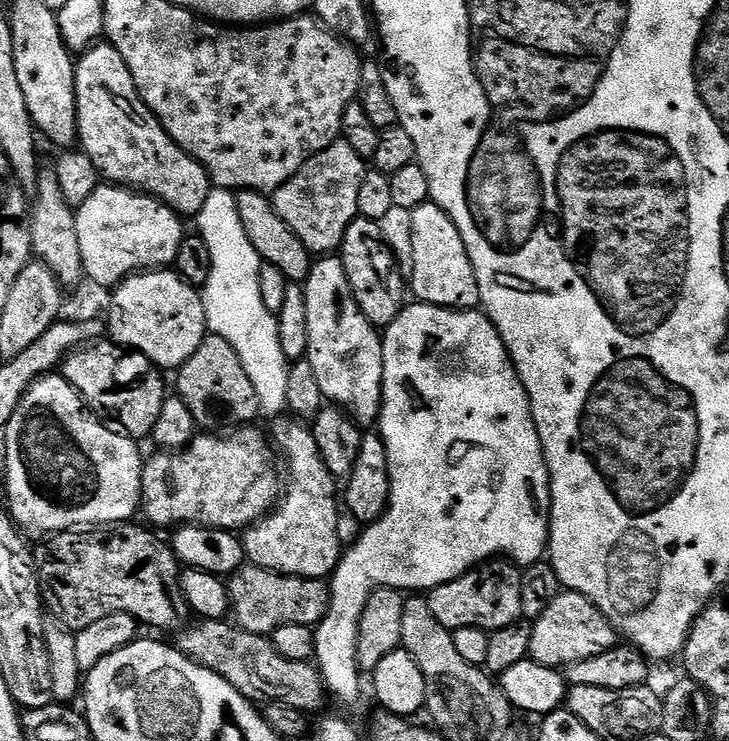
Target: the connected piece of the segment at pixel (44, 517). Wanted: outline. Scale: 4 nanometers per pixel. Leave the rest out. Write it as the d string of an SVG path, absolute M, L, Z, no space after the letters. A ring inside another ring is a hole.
M49 374L41 376L40 379L32 383L26 391L24 397L18 402L16 412L10 418L10 422L2 430L4 436L4 476L8 479L8 501L6 507L11 515L13 524L20 529L21 533L29 537L40 536L47 538L58 532L71 532L73 530L88 530L93 526L103 526L105 524L123 524L131 521L132 516L137 515L142 504L140 491L142 490L142 474L144 473L144 460L140 452L136 449L137 441L133 437L125 436L123 432L115 427L109 426L103 419L97 418L84 403L77 392L68 385L67 380L60 374Z

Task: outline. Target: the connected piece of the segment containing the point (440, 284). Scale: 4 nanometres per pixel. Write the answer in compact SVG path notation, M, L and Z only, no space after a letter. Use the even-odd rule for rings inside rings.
M434 202L418 206L412 212L414 222L414 270L410 292L422 304L453 310L476 310L481 307L478 278L466 254L466 242L458 234L458 226Z

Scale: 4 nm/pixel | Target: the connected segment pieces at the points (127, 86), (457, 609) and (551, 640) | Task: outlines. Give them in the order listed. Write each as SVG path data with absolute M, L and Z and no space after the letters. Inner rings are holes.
M107 42L97 43L76 60L76 117L78 118L79 147L92 159L94 166L100 171L101 177L103 177L105 181L111 182L116 186L123 186L129 190L139 190L141 193L149 196L155 196L156 199L161 200L167 208L173 208L175 212L180 213L181 217L199 217L202 206L206 206L206 198L214 190L212 181L208 179L208 171L194 158L190 158L190 154L186 154L181 150L170 138L170 134L166 134L166 130L160 125L156 115L142 102L142 98L134 86L134 78L130 74L130 70L126 66L126 62L122 62L122 54L118 54L118 50L114 50L112 45Z
M485 562L466 575L459 576L457 580L431 589L426 599L430 610L434 610L434 618L438 618L438 622L442 622L442 626L450 630L509 628L512 624L520 624L524 615L521 575L521 569L511 563Z
M567 590L561 591L560 596L554 598L550 606L546 606L546 610L531 625L531 629L531 659L538 661L542 666L557 670L601 656L604 652L612 651L618 644L616 629L601 616L591 600L587 600L582 594Z

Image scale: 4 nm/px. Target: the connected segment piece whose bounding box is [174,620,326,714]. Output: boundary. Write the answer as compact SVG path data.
M200 620L197 625L193 632L181 631L181 636L174 640L175 647L185 652L197 664L226 678L230 686L241 690L253 688L254 691L269 696L269 701L294 706L308 714L313 714L312 712L323 706L326 689L319 667L315 663L306 660L294 662L290 658L282 658L269 637L250 634L237 628L232 622Z

